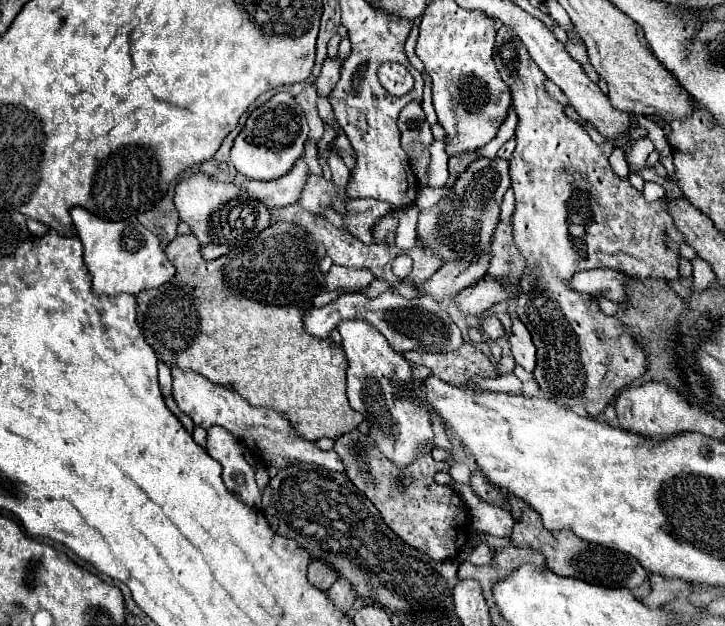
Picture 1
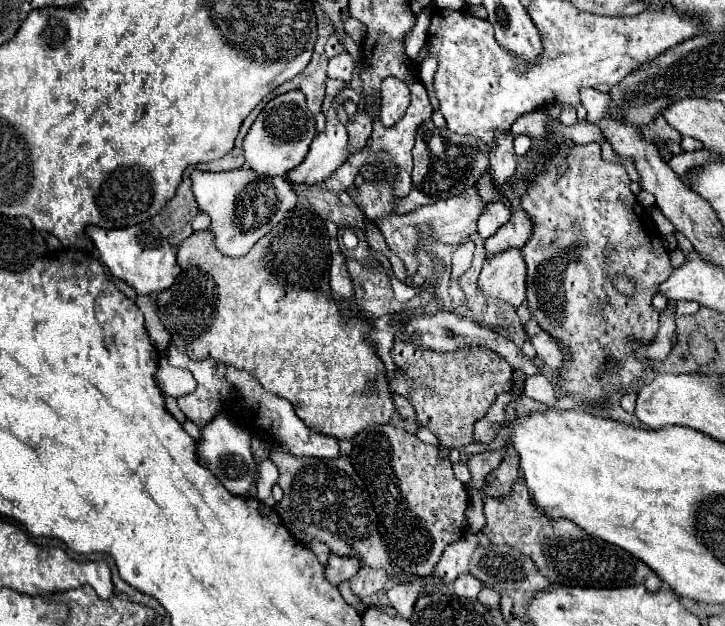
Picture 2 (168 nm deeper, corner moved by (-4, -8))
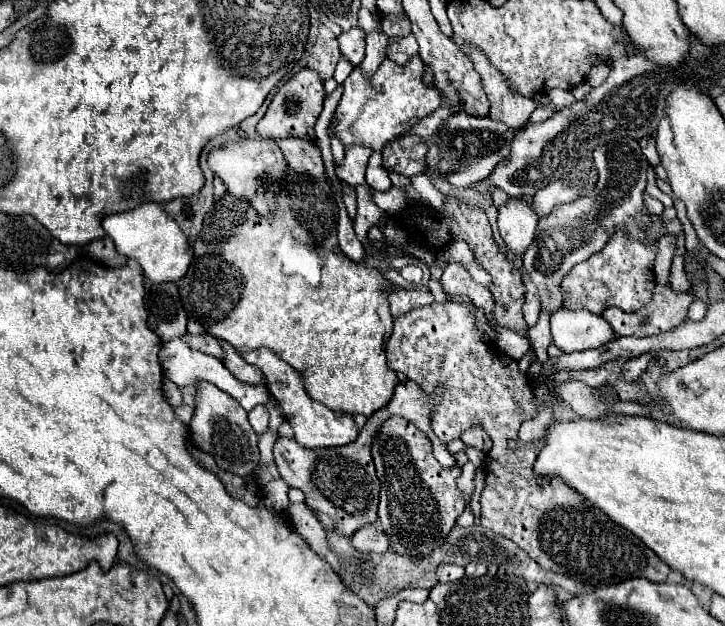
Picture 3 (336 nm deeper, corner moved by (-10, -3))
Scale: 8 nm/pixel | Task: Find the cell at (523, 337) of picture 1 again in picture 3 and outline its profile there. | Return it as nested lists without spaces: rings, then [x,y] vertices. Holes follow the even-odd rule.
[[[558,310],[550,318],[552,324],[552,342],[562,352],[582,352],[588,348],[600,348],[610,342],[614,332],[610,324],[588,310]]]

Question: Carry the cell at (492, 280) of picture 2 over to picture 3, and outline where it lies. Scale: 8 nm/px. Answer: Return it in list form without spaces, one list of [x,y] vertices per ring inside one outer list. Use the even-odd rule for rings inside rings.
[[[510,198],[510,202],[498,212],[500,236],[516,258],[522,258],[532,244],[536,224],[538,218],[530,214],[530,204],[524,204],[520,198]]]

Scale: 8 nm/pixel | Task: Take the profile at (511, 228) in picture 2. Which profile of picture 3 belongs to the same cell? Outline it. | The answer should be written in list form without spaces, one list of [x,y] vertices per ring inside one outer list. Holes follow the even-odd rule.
[[[558,180],[558,182],[552,182],[552,184],[548,184],[546,188],[542,188],[542,190],[538,190],[538,192],[534,194],[532,210],[534,210],[534,214],[538,216],[538,220],[542,220],[542,218],[546,218],[554,208],[572,202],[576,196],[578,196],[578,190],[576,190],[576,188],[568,186],[568,182]]]

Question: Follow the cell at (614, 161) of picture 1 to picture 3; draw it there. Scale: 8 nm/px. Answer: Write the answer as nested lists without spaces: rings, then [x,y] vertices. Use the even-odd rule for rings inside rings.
[[[622,138],[606,146],[596,146],[594,166],[598,170],[598,184],[594,194],[588,198],[574,200],[566,206],[558,206],[558,210],[550,218],[546,218],[546,222],[538,222],[534,246],[530,246],[530,250],[522,260],[532,284],[540,294],[540,308],[552,314],[562,308],[560,280],[572,270],[572,266],[588,260],[594,252],[600,252],[616,226],[620,224],[630,226],[630,234],[634,234],[634,239],[645,244],[658,240],[662,233],[680,234],[682,232],[682,224],[678,218],[664,226],[657,215],[646,212],[642,196],[646,190],[648,160],[634,138]],[[640,224],[646,224],[650,234],[642,232]]]

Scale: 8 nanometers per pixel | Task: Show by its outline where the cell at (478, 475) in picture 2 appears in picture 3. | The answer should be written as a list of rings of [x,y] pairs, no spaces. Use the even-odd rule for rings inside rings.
[[[466,430],[466,434],[462,434],[462,440],[464,440],[464,444],[478,448],[484,454],[488,454],[490,448],[492,448],[492,442],[490,442],[490,438],[484,430]]]

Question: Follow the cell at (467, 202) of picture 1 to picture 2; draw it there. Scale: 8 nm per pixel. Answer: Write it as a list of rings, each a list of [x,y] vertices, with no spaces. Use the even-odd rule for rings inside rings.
[[[510,133],[496,135],[496,143],[490,153],[490,175],[498,183],[504,183],[516,171],[517,160]]]

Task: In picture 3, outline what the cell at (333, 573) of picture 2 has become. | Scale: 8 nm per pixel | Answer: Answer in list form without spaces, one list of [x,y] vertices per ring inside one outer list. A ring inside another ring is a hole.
[[[378,524],[374,526],[366,526],[362,530],[358,530],[358,534],[352,536],[352,548],[356,552],[364,552],[364,554],[384,554],[388,550],[388,538],[386,534],[380,532]]]

